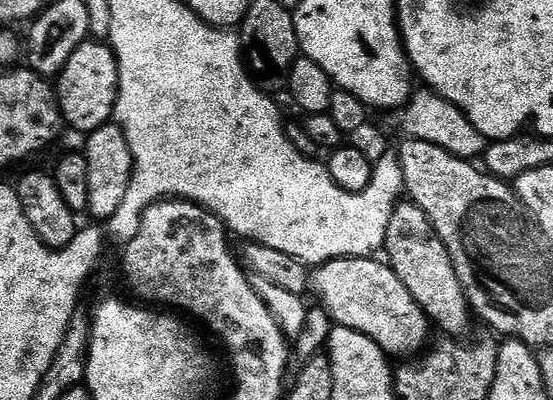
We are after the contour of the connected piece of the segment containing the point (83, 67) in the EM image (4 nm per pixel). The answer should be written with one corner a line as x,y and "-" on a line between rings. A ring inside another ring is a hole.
94,39
83,41
81,47
69,55
69,63
65,63
54,87
63,124
68,130
76,129
80,135
86,135
108,124
114,118
119,98
119,64
110,44

